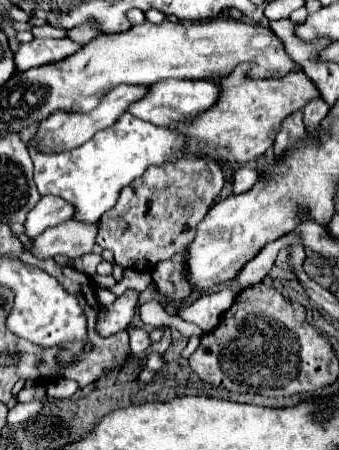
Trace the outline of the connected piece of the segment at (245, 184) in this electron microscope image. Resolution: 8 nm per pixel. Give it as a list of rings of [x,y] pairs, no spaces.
[[[239,168],[233,174],[233,192],[245,192],[245,190],[249,190],[257,182],[257,174],[259,174],[257,170]]]

